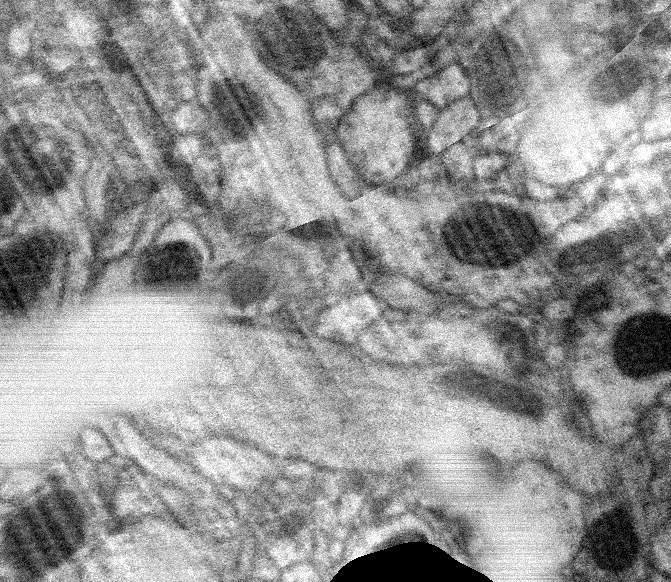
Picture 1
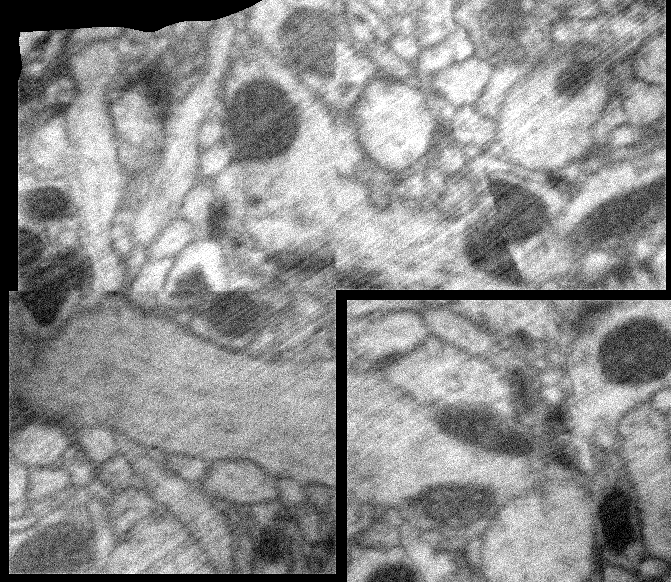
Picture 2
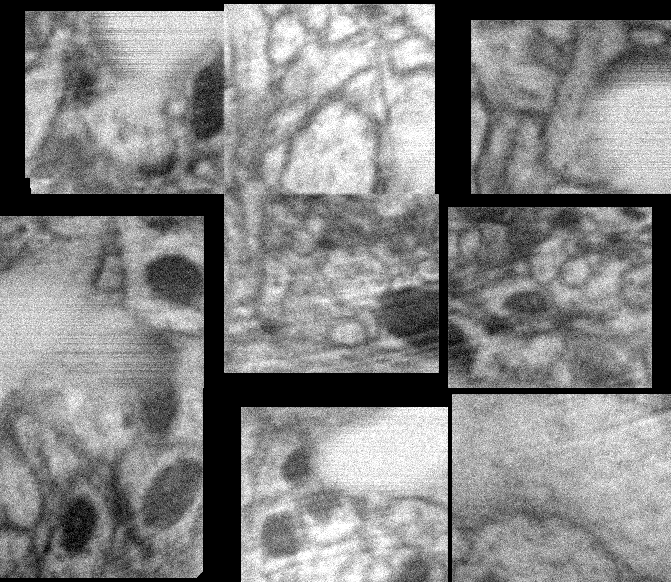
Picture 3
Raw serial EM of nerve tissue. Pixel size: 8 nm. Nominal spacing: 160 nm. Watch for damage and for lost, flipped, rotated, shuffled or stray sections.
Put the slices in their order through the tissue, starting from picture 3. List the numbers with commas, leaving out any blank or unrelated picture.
3, 1, 2

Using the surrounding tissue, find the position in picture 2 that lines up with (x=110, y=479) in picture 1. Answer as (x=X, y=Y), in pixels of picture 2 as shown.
(x=116, y=490)

